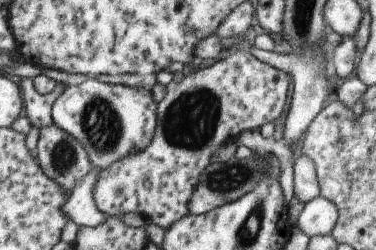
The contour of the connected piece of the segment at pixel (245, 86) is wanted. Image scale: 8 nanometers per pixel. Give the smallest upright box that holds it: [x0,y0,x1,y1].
[93,51,288,230]

